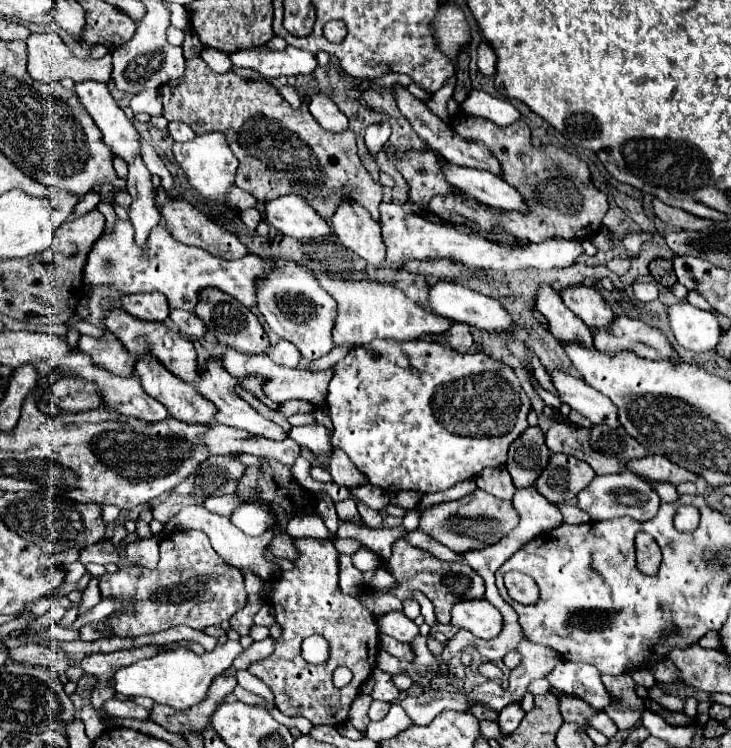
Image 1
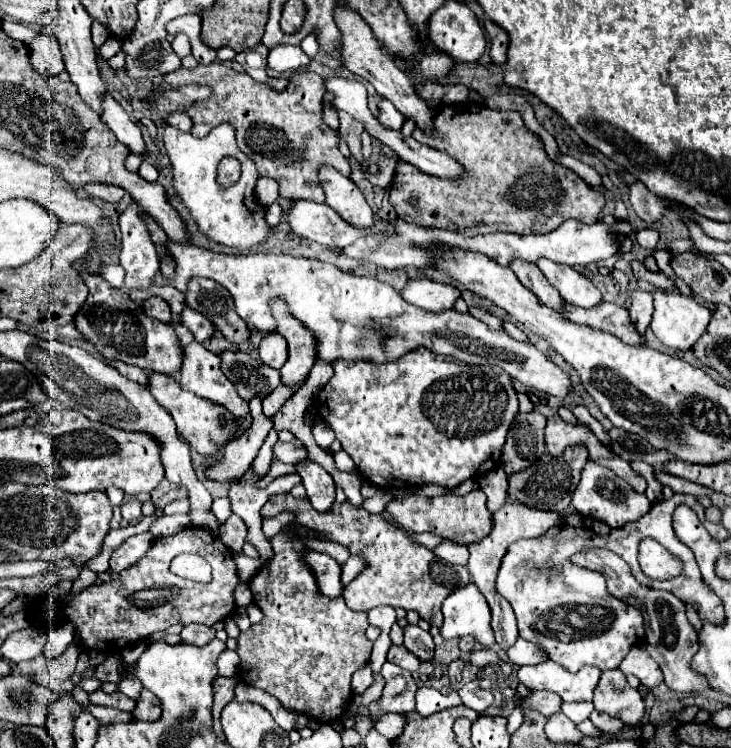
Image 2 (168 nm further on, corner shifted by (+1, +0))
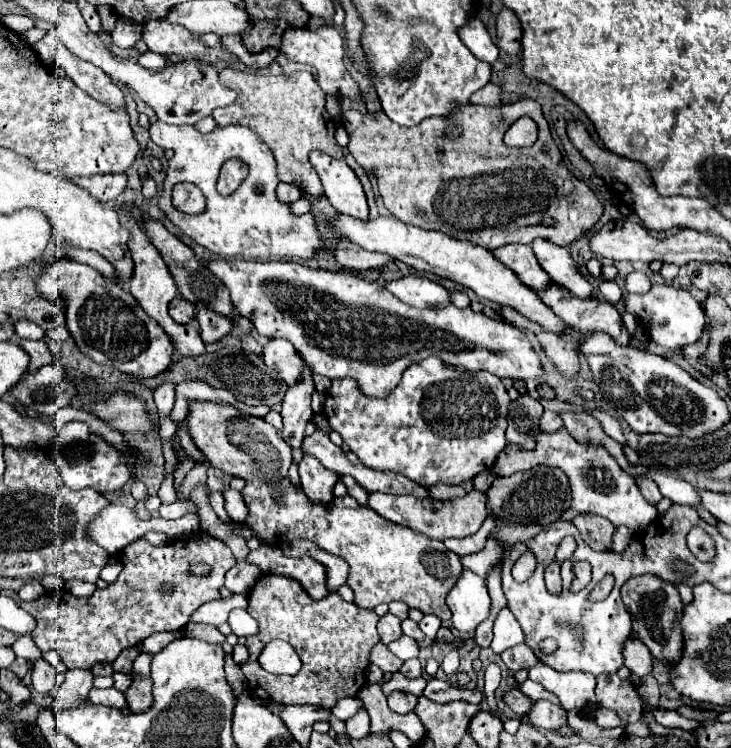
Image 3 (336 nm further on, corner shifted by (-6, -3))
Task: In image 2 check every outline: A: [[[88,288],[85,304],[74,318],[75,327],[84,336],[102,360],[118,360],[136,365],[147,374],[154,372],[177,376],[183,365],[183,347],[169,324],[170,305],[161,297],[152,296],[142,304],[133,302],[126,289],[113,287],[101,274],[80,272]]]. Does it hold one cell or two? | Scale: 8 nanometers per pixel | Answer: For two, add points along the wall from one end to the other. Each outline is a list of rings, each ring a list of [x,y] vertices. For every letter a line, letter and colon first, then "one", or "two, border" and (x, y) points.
A: two, border (140, 304), (142, 310), (148, 316), (168, 324)

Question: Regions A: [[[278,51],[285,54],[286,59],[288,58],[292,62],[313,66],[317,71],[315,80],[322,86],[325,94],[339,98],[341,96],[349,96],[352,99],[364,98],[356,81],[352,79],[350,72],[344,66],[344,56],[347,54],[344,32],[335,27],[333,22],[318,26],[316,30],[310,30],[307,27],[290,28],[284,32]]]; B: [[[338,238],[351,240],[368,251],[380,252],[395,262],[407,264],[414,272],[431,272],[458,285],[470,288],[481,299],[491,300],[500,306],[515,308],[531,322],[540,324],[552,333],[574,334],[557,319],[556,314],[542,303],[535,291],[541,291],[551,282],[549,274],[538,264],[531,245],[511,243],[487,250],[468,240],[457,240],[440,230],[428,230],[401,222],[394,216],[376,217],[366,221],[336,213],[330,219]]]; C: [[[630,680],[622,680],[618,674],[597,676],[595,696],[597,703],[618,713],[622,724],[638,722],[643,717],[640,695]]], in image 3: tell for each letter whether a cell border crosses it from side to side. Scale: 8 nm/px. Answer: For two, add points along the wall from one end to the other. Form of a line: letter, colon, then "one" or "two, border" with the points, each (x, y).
A: one
B: two, border (491, 250), (522, 283), (534, 291)
C: one

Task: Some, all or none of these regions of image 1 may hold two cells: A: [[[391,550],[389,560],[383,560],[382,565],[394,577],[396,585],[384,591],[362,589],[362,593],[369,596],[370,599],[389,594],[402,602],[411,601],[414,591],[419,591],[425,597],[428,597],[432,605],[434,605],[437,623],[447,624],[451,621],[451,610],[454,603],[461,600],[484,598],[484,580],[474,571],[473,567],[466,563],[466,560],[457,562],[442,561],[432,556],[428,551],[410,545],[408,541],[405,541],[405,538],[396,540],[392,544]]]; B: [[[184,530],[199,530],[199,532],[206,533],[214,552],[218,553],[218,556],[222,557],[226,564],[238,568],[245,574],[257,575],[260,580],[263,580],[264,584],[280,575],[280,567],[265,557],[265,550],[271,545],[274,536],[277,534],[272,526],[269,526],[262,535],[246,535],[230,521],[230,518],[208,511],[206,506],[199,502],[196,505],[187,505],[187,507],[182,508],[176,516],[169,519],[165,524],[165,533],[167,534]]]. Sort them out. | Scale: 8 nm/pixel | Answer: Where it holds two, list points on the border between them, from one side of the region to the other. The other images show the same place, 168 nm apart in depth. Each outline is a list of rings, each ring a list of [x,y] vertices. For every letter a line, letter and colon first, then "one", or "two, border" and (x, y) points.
A: one
B: one

